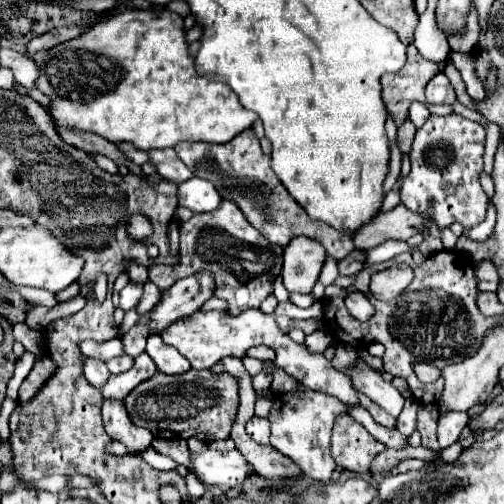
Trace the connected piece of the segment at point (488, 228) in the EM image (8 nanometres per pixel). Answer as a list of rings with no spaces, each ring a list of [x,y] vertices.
[[[489,203],[487,217],[479,225],[475,225],[475,229],[471,229],[471,233],[463,231],[463,235],[471,241],[485,241],[493,233],[493,227],[495,227],[495,205]]]

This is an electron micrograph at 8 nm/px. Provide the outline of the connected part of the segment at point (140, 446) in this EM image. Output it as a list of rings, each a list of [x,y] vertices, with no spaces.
[[[105,401],[103,403],[103,423],[105,431],[113,441],[119,441],[127,447],[129,455],[139,455],[143,449],[151,447],[153,433],[143,427],[135,427],[123,409],[123,401]]]

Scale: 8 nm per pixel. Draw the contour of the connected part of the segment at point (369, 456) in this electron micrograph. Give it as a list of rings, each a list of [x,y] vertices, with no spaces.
[[[339,415],[333,427],[331,451],[339,469],[367,473],[371,461],[385,449],[351,415]]]

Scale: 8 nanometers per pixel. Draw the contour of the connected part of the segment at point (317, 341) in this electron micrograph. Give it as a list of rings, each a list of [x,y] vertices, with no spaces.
[[[318,330],[305,337],[305,345],[312,353],[323,353],[334,341],[333,335],[325,330]]]

